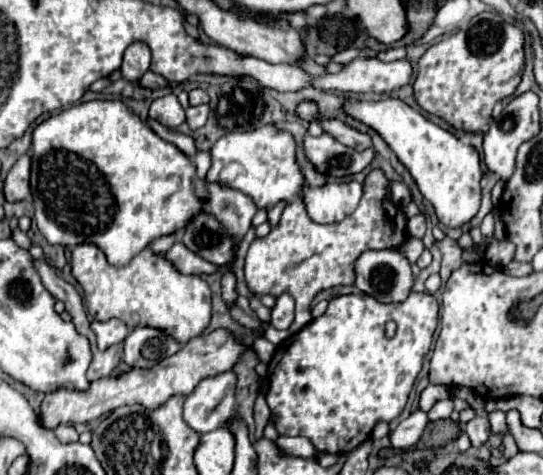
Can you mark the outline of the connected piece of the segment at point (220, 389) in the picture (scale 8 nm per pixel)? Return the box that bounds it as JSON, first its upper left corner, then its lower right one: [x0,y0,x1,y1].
[184,372,236,434]

